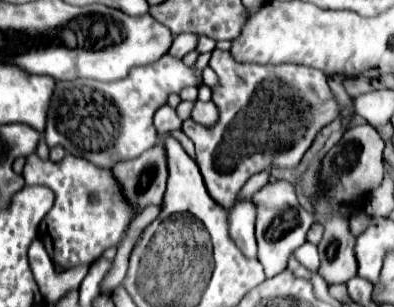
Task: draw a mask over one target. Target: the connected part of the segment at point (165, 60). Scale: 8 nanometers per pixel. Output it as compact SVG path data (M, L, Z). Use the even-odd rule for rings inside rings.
M211 53L199 54L195 66L185 66L179 58L165 54L159 60L133 68L127 78L115 82L73 80L57 82L47 112L45 142L49 148L63 146L73 156L83 156L95 166L113 168L119 160L129 160L145 152L157 142L153 114L167 102L171 92L185 86L199 86ZM85 96L91 106L85 106ZM89 108L89 110L83 110Z

